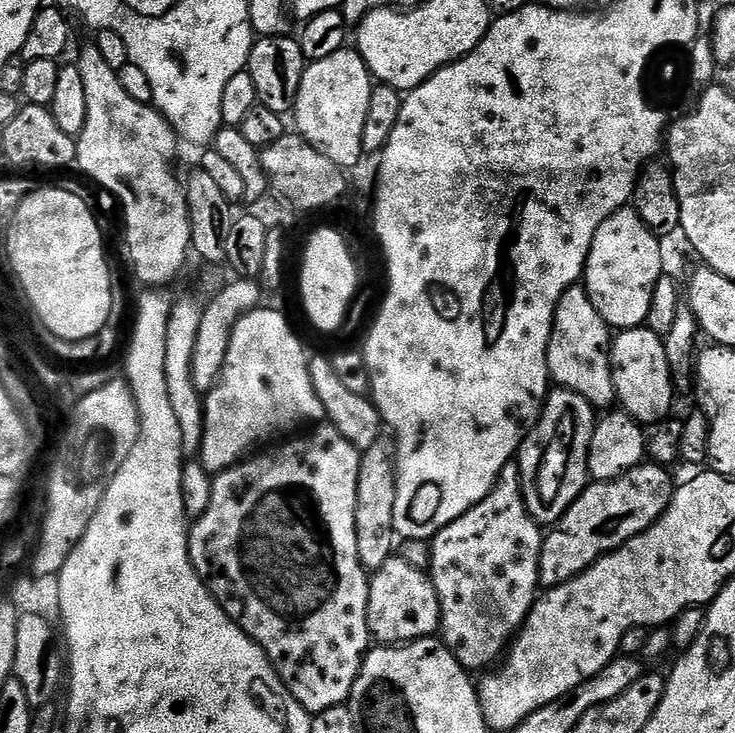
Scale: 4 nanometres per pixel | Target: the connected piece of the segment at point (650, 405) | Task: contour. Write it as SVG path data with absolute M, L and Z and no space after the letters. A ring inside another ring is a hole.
M647 326L626 328L611 341L612 377L619 407L641 426L656 426L672 408L672 372L666 358L664 341ZM664 416L664 417L663 417Z

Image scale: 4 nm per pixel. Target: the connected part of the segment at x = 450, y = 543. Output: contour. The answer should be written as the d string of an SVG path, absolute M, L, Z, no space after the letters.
M512 462L500 471L495 486L490 494L486 494L486 498L482 498L482 502L466 510L466 514L447 524L432 537L432 557L426 571L438 594L438 636L450 650L450 654L454 654L454 658L458 658L458 662L469 673L483 673L491 669L505 655L516 633L524 627L524 620L538 599L540 551L544 545L544 537L541 525L527 512L520 489L519 470Z

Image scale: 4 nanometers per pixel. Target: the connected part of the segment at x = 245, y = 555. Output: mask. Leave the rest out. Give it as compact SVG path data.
M321 423L309 432L312 432L309 436L297 435L295 438L285 439L283 441L285 444L281 448L269 447L264 450L269 450L269 452L261 451L256 454L261 454L261 456L253 455L224 472L215 473L210 490L210 506L206 506L204 513L191 521L188 529L188 553L198 578L208 587L209 594L220 603L224 613L264 651L266 658L270 658L278 678L284 683L288 693L309 714L315 714L322 710L347 705L348 696L351 694L360 668L364 664L365 655L370 648L368 630L368 582L370 576L364 571L358 558L358 538L354 526L354 514L358 502L358 466L362 452L347 441L332 423Z

